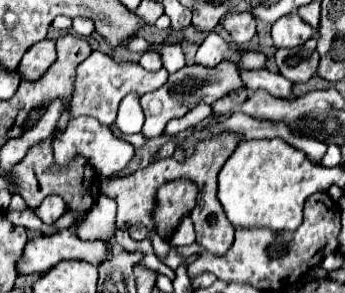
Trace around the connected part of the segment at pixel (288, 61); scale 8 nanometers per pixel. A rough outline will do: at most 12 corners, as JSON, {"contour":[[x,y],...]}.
{"contour":[[317,39],[277,49],[279,73],[293,83],[309,81],[319,65]]}

